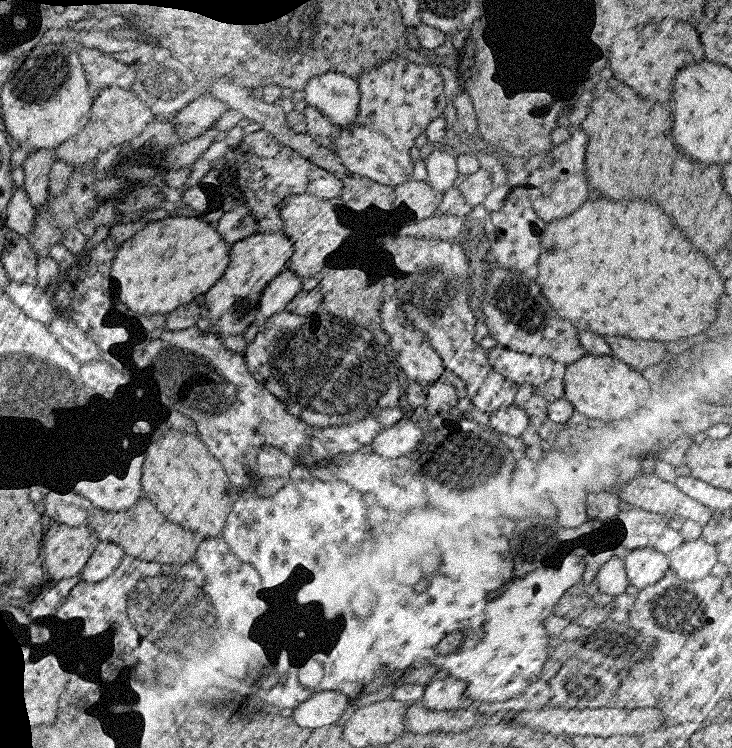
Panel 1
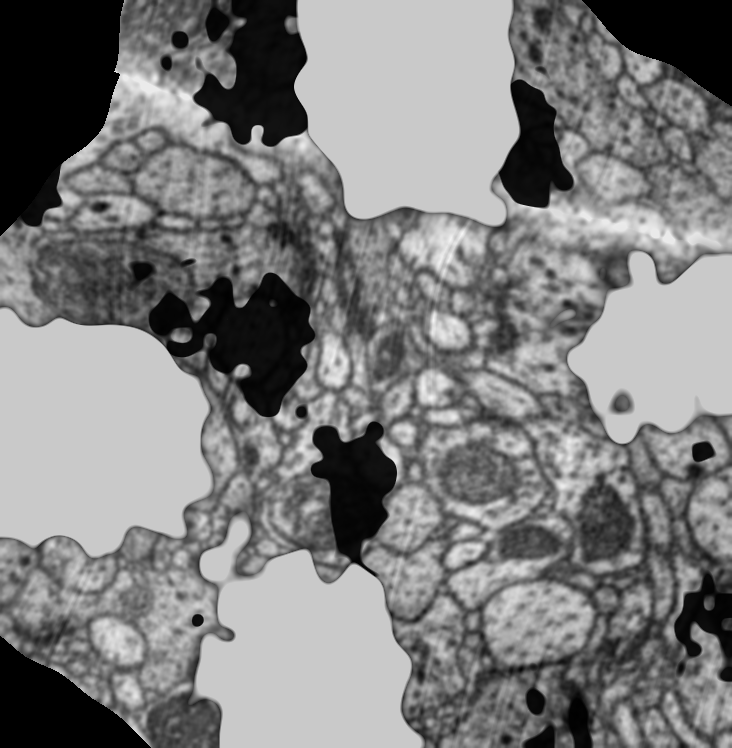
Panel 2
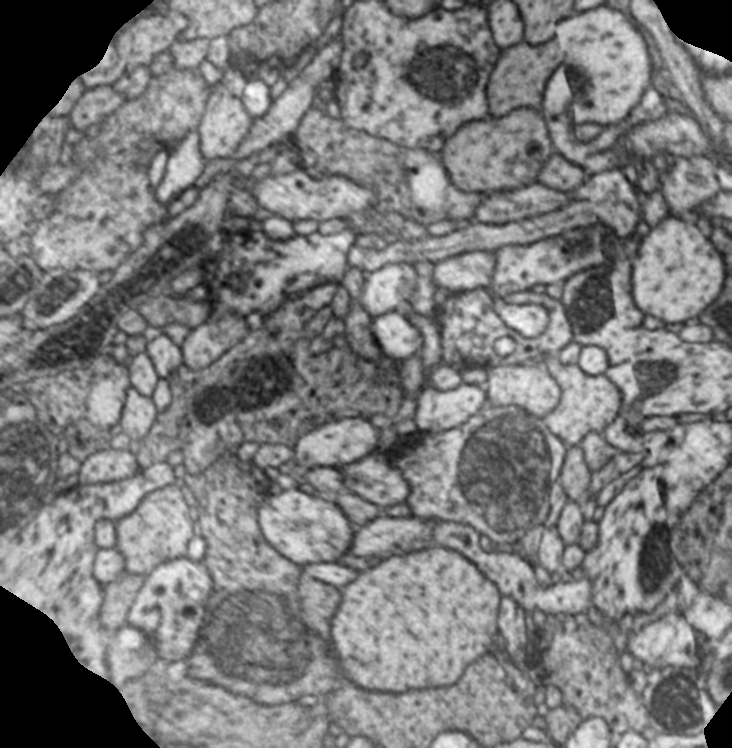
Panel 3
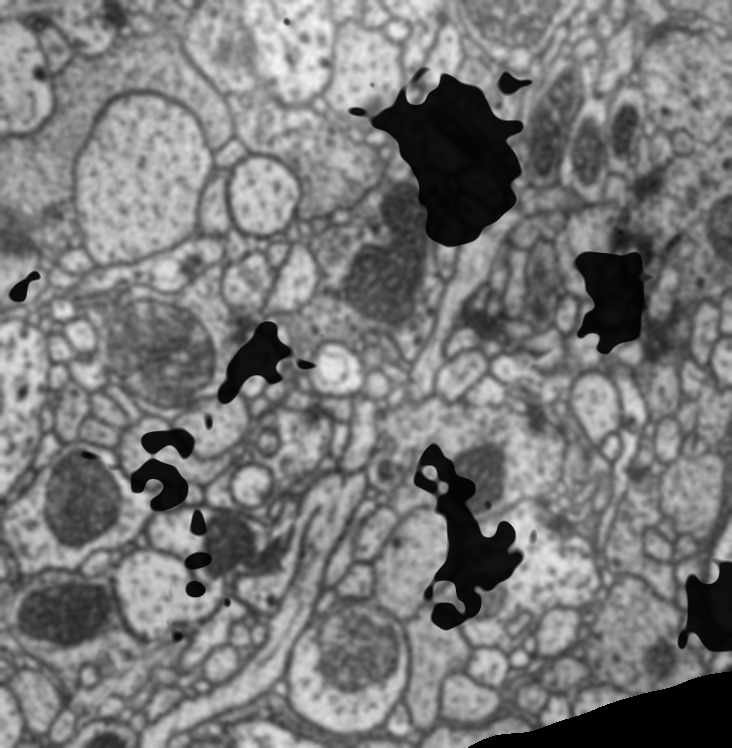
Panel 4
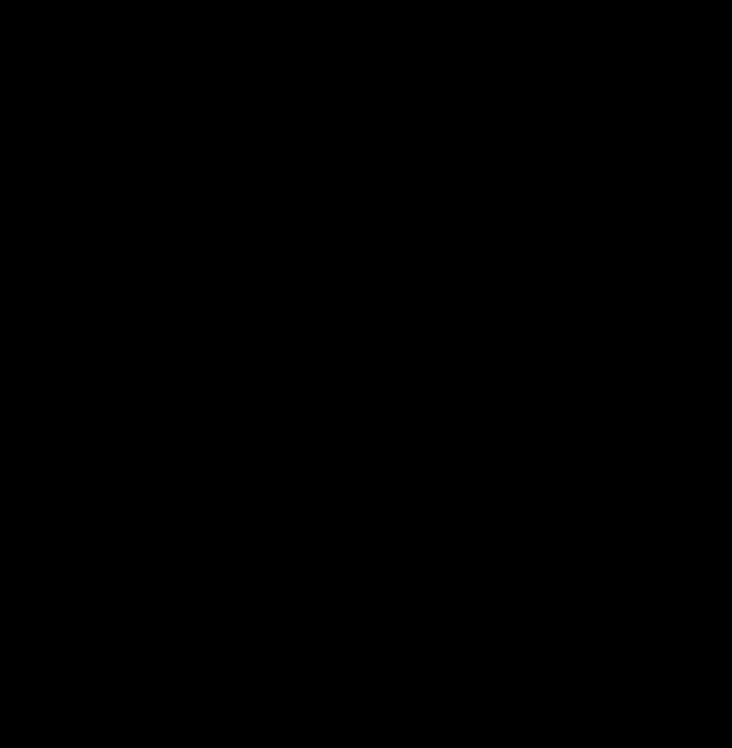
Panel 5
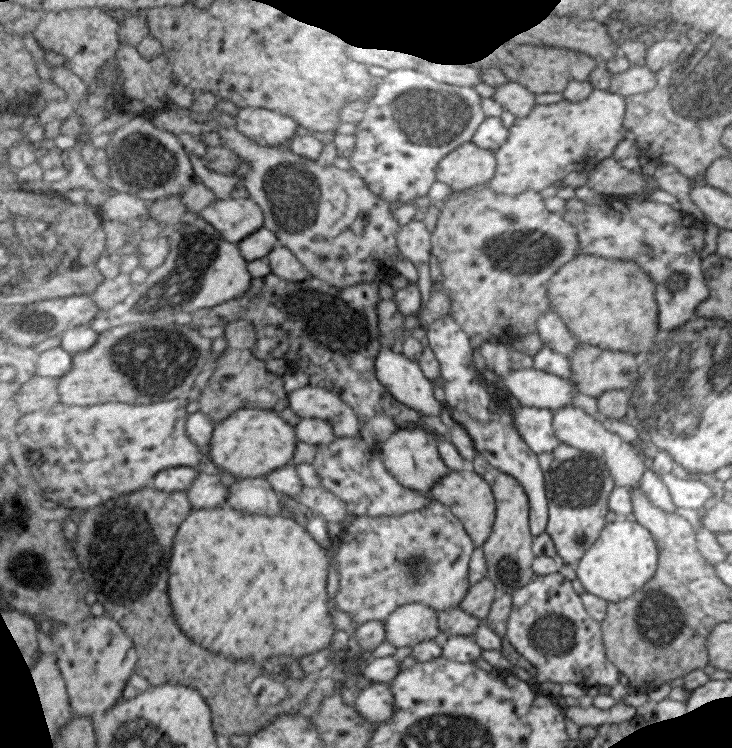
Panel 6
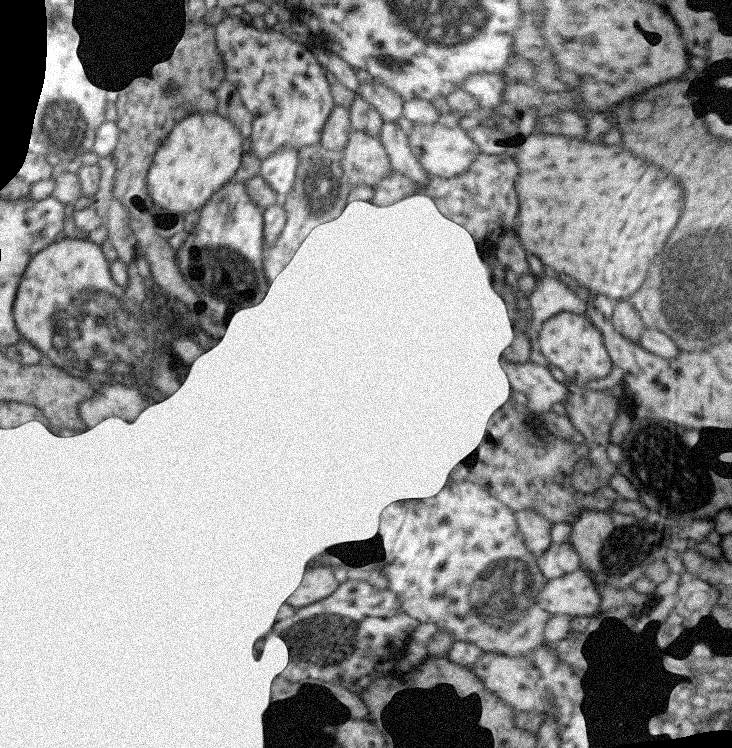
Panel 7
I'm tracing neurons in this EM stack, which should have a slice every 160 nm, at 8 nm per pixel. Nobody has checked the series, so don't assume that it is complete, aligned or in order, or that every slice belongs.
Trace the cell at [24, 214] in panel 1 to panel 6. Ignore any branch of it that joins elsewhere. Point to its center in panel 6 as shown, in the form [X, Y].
[627, 468]

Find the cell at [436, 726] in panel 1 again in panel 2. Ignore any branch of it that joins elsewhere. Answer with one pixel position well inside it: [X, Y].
[569, 149]

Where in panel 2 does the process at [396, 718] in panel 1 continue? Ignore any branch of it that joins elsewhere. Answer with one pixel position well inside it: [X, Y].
[612, 179]

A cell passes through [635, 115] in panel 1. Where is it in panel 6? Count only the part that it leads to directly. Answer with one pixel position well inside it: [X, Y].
[123, 550]

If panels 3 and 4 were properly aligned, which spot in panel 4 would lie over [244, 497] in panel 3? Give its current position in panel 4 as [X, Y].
[309, 177]

